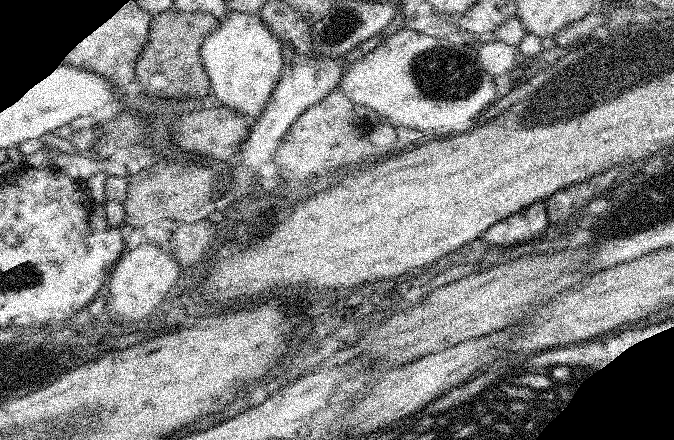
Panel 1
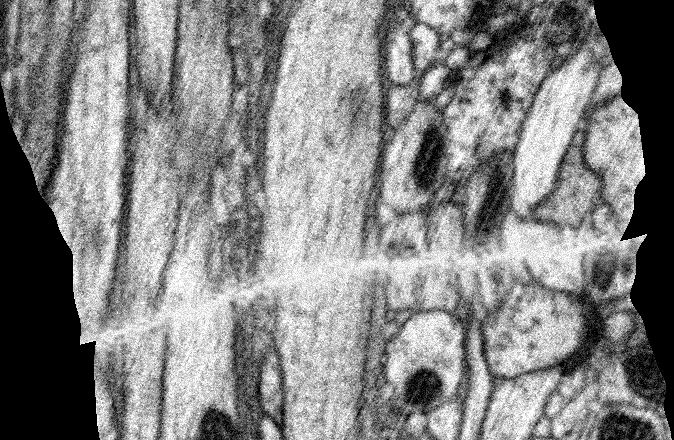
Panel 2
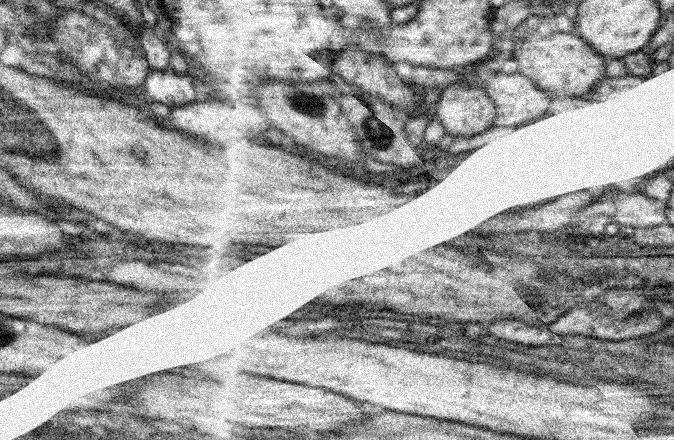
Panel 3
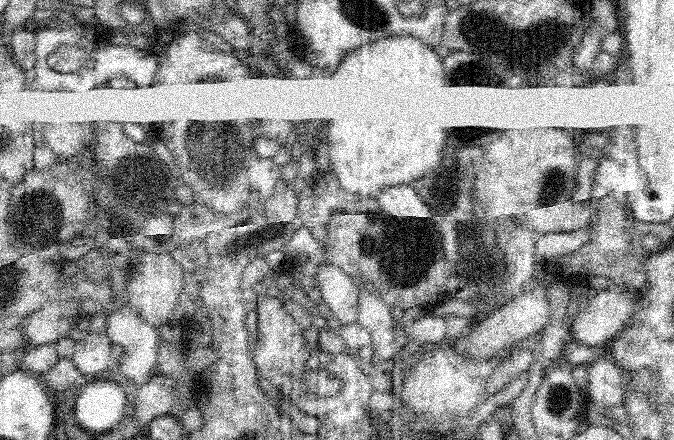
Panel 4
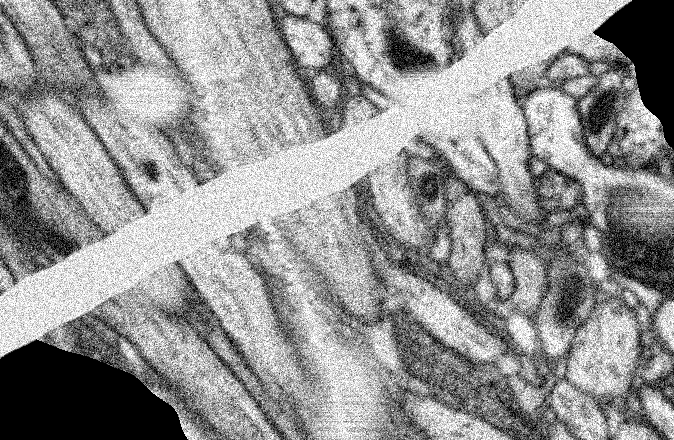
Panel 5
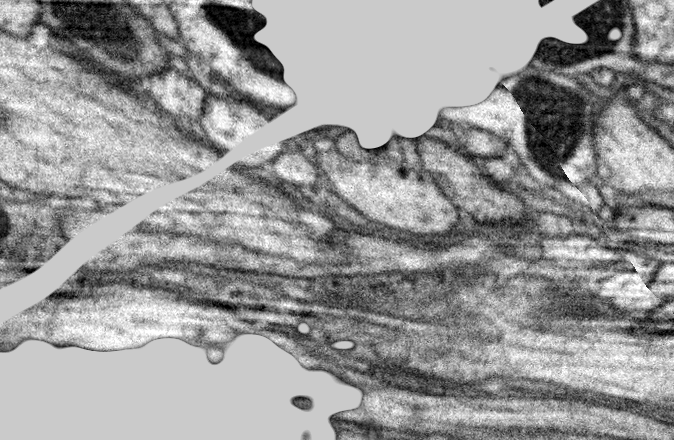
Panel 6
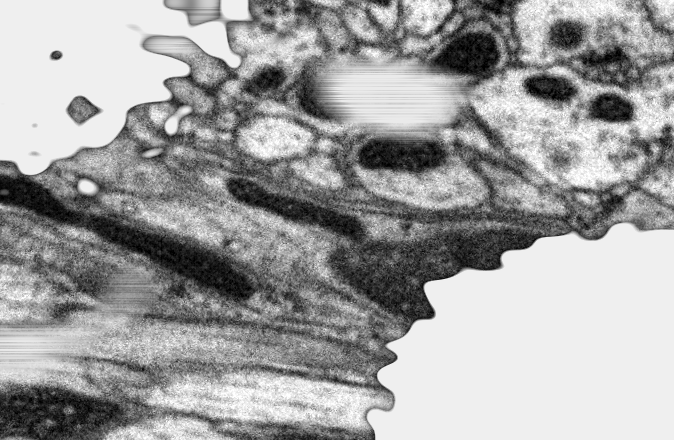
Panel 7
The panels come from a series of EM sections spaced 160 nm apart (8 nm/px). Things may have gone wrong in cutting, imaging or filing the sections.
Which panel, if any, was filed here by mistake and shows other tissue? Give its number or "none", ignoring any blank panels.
4

